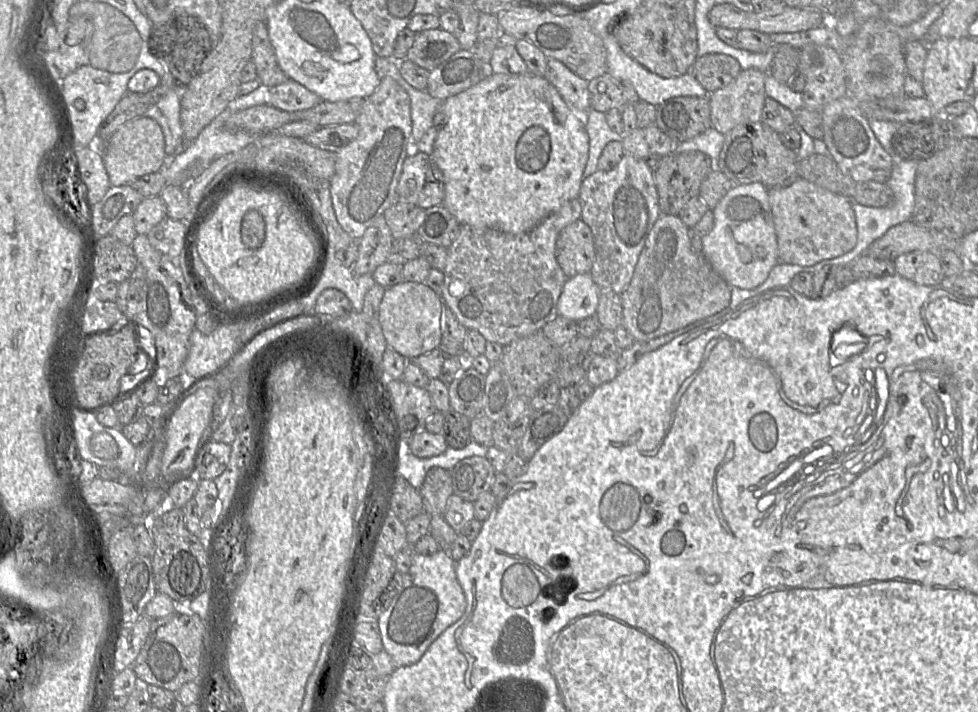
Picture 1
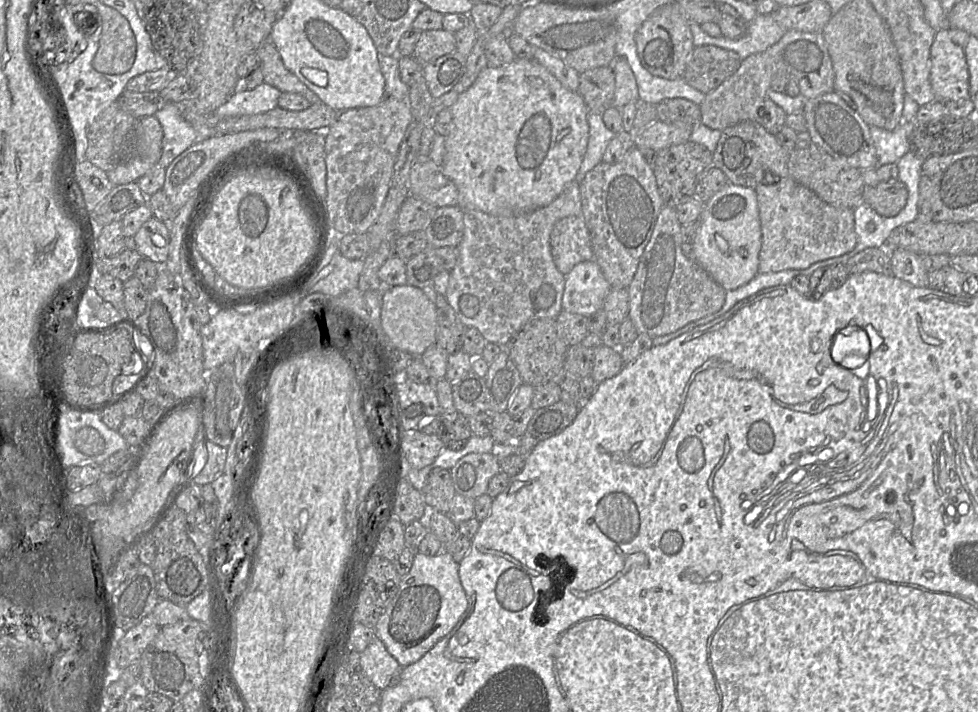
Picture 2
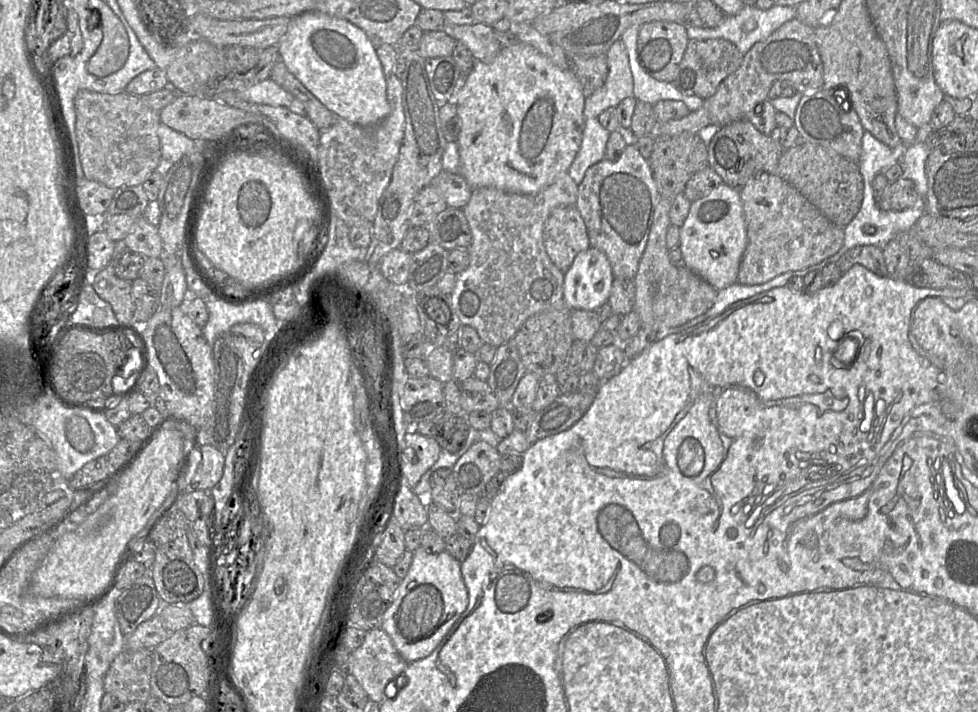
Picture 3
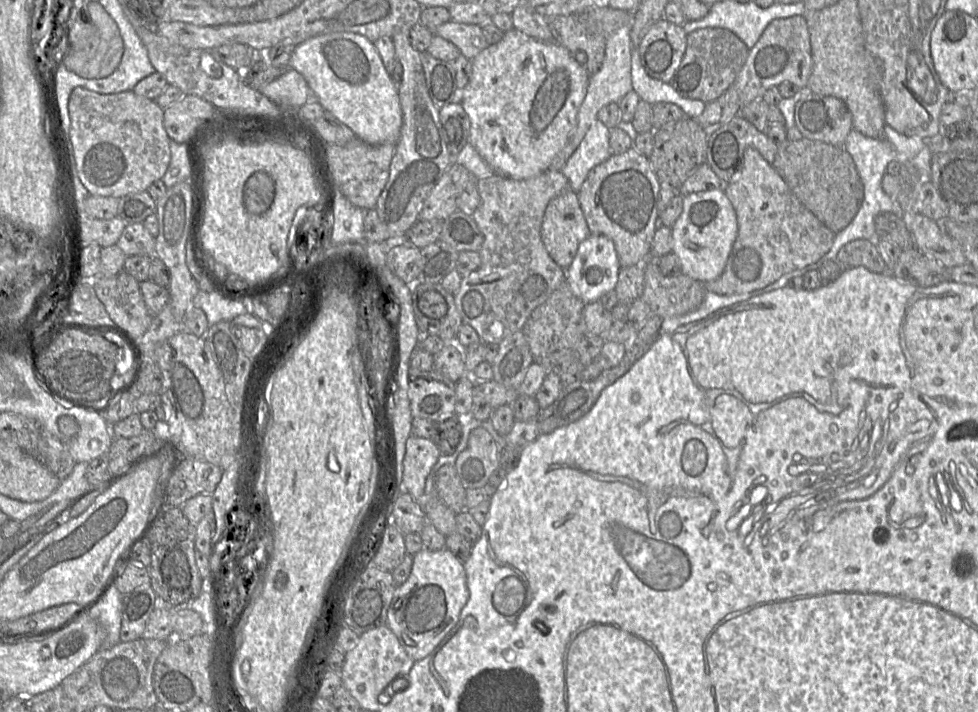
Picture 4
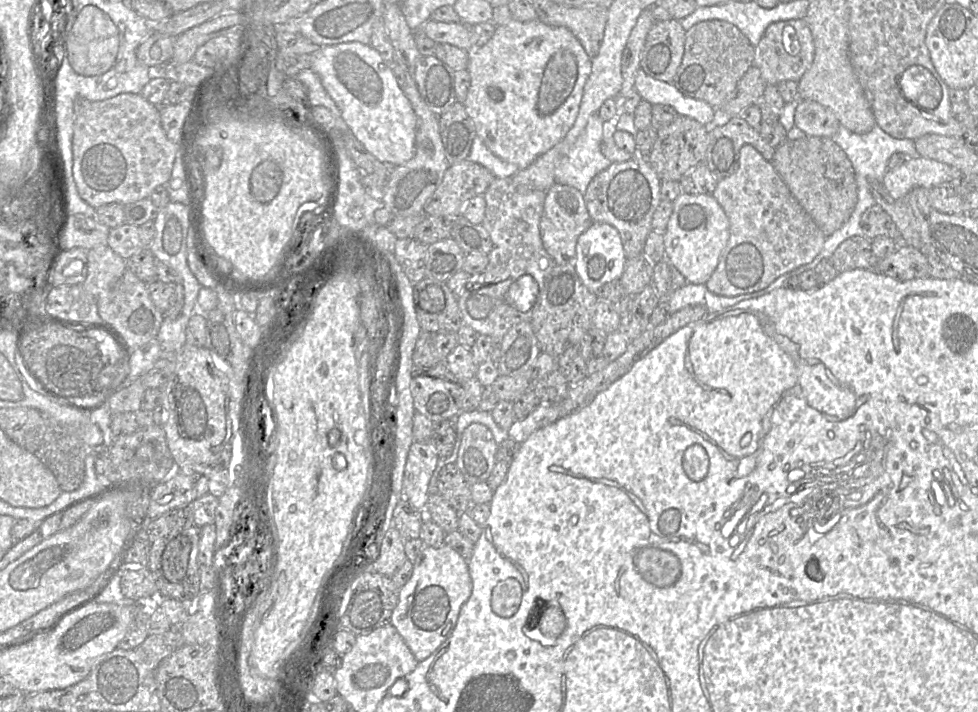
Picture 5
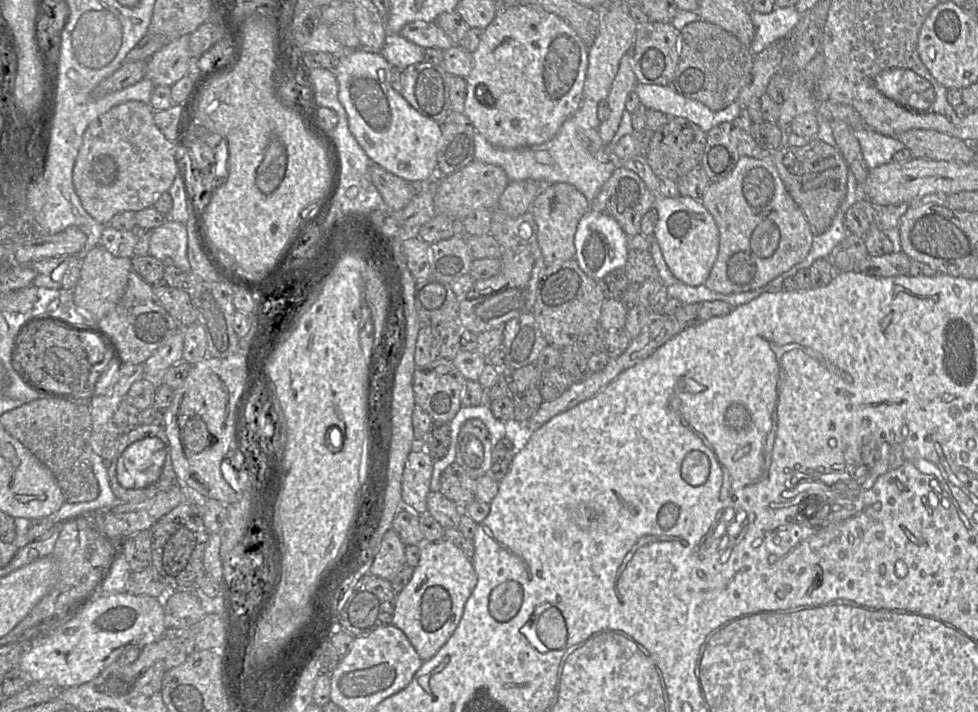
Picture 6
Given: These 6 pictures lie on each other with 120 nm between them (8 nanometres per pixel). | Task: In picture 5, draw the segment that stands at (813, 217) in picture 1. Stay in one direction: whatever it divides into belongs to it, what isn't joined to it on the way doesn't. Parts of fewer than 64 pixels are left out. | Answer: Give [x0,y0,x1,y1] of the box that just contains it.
[705,145,827,296]

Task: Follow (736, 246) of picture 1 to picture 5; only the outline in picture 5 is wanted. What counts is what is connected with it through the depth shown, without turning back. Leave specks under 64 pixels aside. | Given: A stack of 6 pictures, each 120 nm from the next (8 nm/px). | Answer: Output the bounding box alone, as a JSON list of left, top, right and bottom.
[663,193,730,284]

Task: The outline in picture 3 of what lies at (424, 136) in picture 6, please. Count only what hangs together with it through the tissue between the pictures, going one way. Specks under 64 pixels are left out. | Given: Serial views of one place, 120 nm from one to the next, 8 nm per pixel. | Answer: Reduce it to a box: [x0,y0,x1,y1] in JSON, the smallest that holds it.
[277,10,389,127]

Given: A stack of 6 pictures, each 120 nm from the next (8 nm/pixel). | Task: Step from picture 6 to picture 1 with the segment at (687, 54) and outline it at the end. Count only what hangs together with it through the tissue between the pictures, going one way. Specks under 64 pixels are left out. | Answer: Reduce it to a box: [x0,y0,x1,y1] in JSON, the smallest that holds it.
[690,53,741,94]

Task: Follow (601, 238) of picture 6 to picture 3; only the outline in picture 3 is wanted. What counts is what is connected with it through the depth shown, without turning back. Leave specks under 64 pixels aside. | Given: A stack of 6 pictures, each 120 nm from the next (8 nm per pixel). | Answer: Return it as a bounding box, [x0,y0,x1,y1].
[563,247,613,311]

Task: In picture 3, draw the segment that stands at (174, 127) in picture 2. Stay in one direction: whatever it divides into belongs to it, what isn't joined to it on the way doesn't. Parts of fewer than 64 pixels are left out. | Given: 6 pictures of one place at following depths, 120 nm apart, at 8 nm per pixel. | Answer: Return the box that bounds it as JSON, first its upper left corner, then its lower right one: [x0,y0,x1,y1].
[156,123,195,178]

